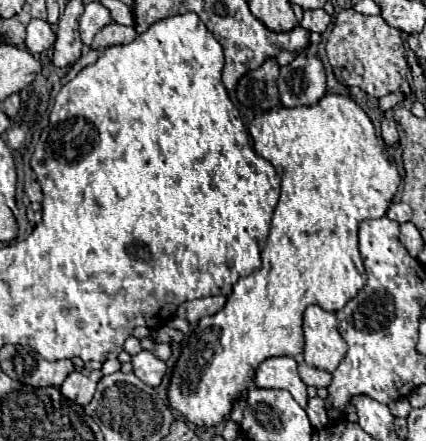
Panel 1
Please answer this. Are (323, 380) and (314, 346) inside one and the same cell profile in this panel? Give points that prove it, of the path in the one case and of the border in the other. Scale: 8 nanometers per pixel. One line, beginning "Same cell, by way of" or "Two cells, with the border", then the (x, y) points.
Two cells, with the border (304, 361), (309, 366), (319, 368), (319, 370), (324, 370), (325, 372), (331, 373)

